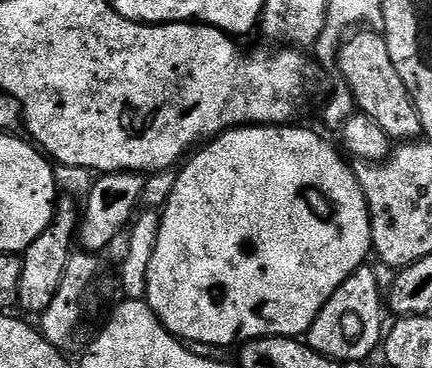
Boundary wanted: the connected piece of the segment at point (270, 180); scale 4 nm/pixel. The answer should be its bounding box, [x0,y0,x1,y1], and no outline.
[145,124,373,346]

